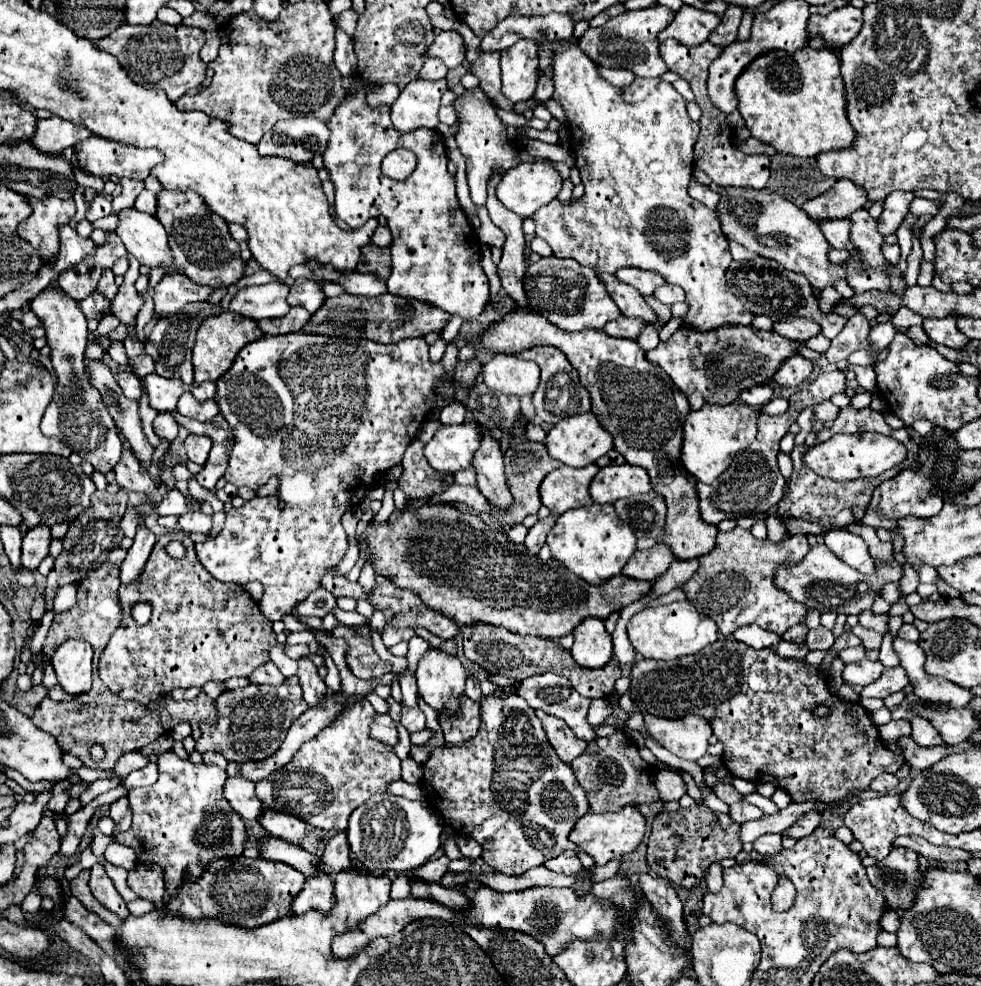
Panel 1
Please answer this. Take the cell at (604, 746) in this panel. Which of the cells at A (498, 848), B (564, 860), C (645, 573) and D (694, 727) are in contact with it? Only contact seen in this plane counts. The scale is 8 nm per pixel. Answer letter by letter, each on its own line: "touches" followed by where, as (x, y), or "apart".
A: touches (580, 786)
B: apart
C: apart
D: apart

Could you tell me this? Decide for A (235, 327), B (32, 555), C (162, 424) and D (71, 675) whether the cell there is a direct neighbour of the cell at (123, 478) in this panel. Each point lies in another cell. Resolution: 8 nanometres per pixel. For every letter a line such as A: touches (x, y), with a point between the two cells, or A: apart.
A: apart
B: apart
C: apart
D: apart

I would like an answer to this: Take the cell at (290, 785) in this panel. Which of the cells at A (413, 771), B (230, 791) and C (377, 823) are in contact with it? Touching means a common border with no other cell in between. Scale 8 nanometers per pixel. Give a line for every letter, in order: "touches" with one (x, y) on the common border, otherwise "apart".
A: touches (400, 769)
B: touches (257, 796)
C: touches (360, 805)

